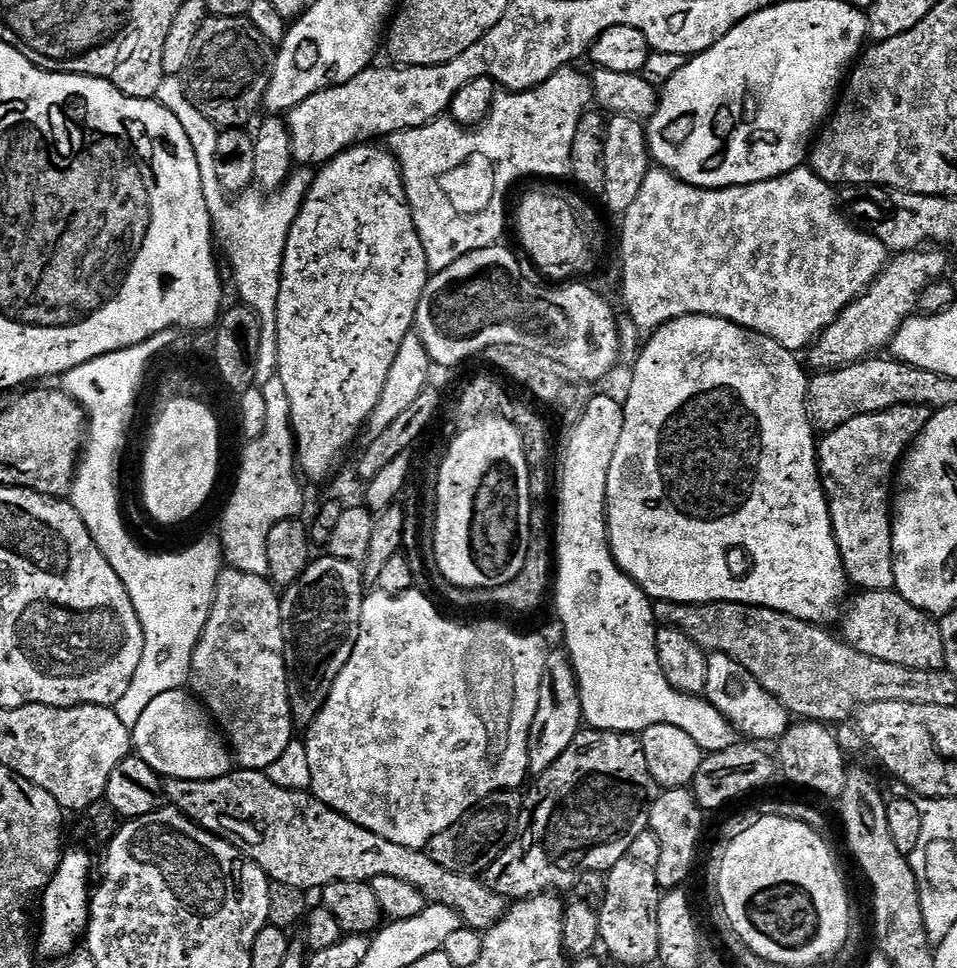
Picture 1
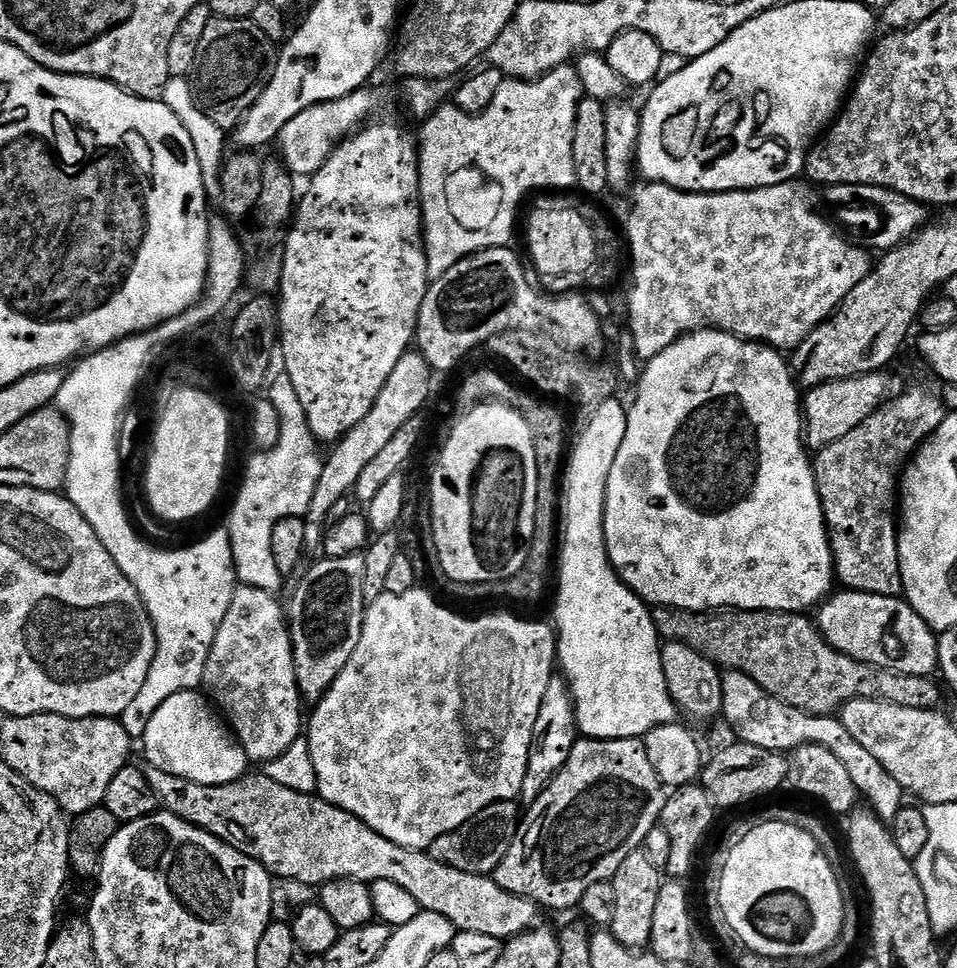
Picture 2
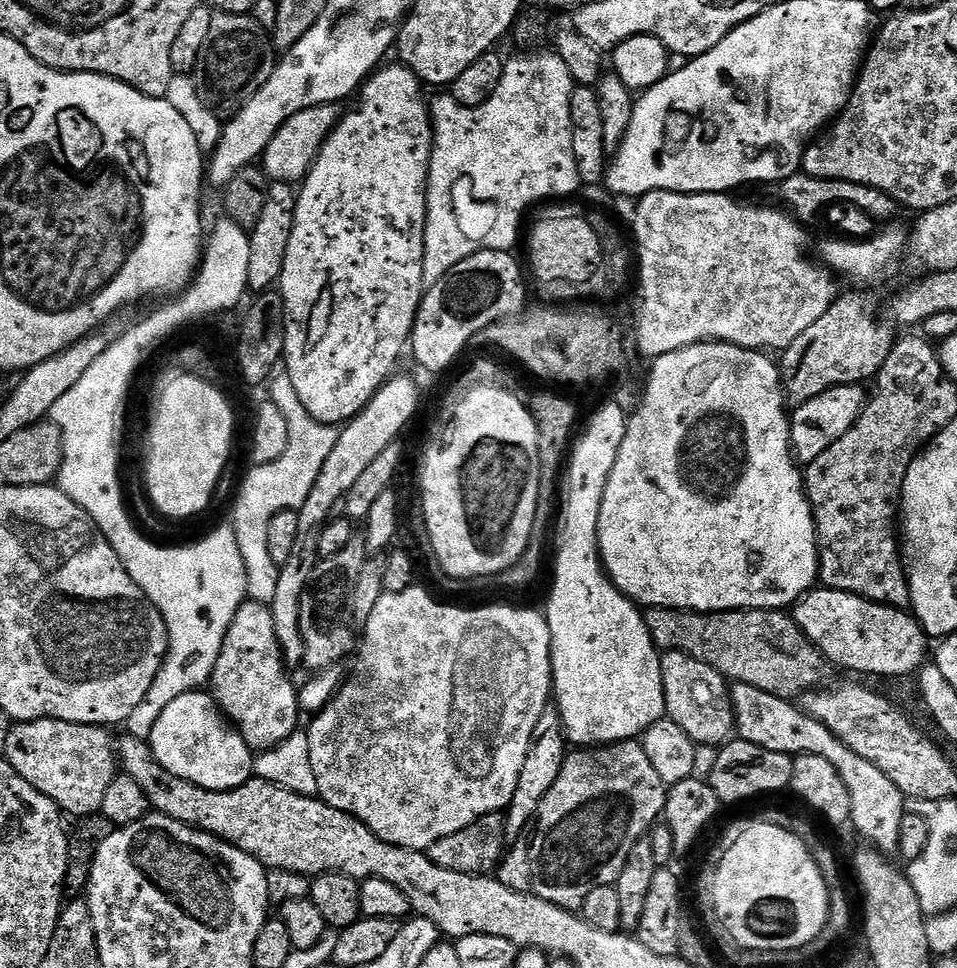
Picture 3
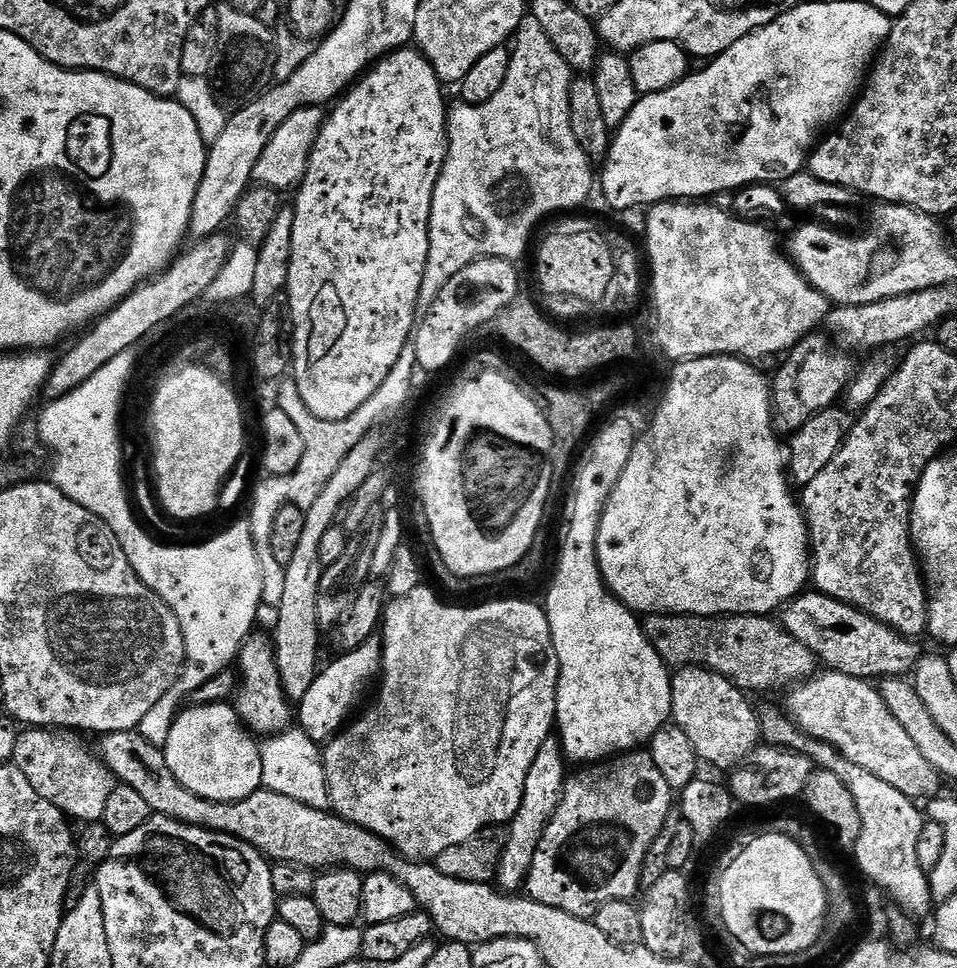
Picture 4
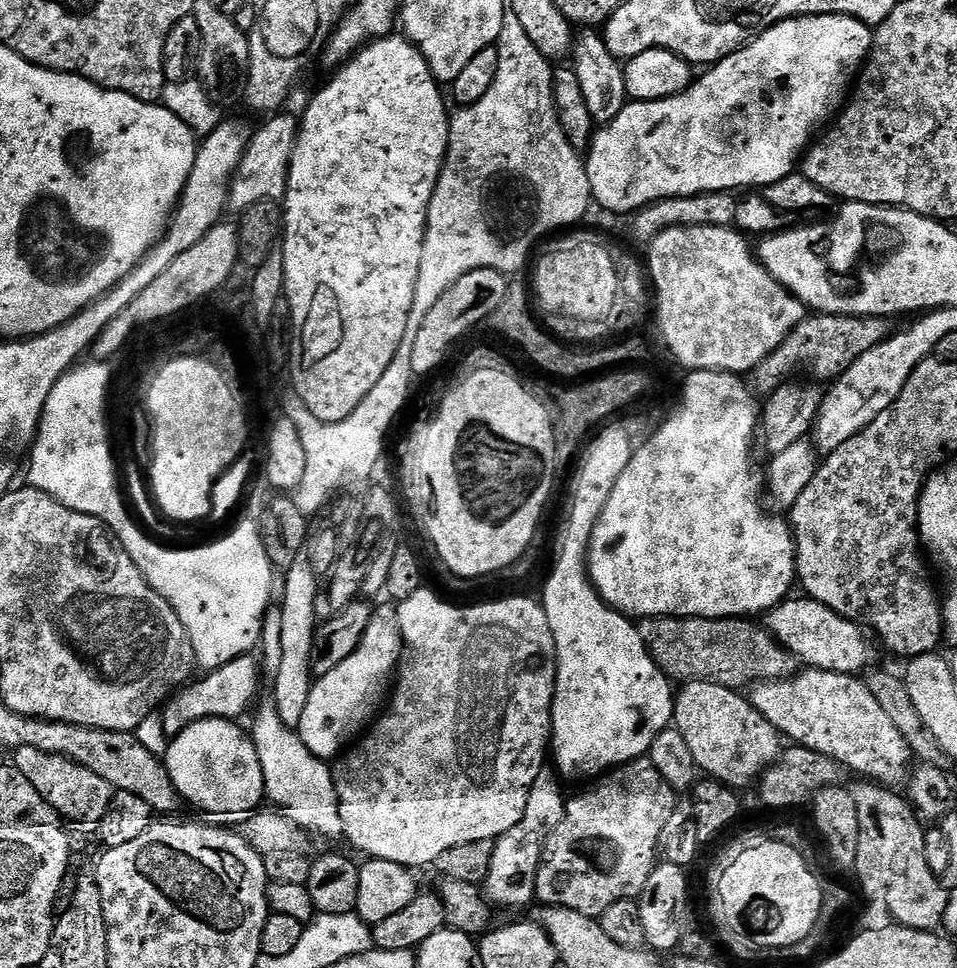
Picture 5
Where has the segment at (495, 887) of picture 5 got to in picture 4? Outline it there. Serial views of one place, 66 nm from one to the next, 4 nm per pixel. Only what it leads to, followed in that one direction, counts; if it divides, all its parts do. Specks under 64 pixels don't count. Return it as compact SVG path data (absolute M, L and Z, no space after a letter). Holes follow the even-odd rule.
M546 738L538 750L530 770L526 774L522 800L516 810L515 816L510 821L510 827L506 832L506 839L502 844L500 862L494 877L495 883L505 892L515 893L516 888L525 883L528 864L532 861L532 851L536 847L536 841L540 837L545 825L548 824L552 811L556 808L556 802L560 799L560 793L564 790L566 779L566 757L561 748L559 739Z

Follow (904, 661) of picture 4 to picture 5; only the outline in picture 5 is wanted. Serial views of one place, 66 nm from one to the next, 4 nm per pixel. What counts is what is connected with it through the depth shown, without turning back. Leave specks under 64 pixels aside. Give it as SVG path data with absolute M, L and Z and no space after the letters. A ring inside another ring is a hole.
M785 598L780 603L775 604L766 614L766 627L772 636L783 648L791 652L801 665L808 668L817 668L823 672L843 672L845 674L860 674L873 667L876 652L872 649L873 641L866 635L865 629L847 620L844 616L839 616L834 610L830 610L822 602L811 598L804 600L792 600Z

